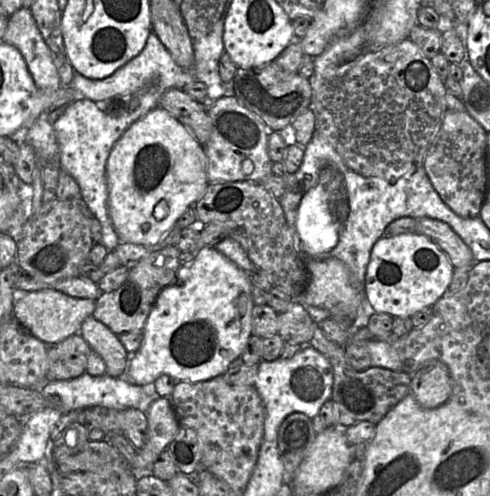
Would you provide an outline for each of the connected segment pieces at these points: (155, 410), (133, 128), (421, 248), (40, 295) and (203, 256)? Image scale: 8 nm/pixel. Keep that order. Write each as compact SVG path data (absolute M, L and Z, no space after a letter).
M160 397L147 411L148 439L145 446L138 450L138 455L130 468L138 480L151 475L154 462L160 453L167 449L174 440L180 424L168 397Z
M160 107L134 122L112 148L106 163L108 208L121 242L155 245L174 226L182 213L204 194L207 179L207 156L190 132Z
M421 233L383 235L373 245L364 279L364 301L371 313L411 318L433 307L446 293L455 267L446 253Z
M43 289L17 292L13 316L26 330L49 346L80 334L83 321L92 316L95 307L94 299L75 298L53 289Z
M214 247L199 249L193 262L180 266L173 283L158 294L143 329L142 345L129 359L126 378L146 385L163 374L189 383L222 376L253 334L254 307L250 275Z

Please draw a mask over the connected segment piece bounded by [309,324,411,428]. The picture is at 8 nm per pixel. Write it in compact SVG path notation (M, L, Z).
M315 325L309 345L323 354L333 368L333 388L331 400L337 406L338 426L348 428L361 421L378 424L383 417L402 399L411 394L411 376L403 371L371 366L357 371L350 365L344 348L329 340L320 328Z

